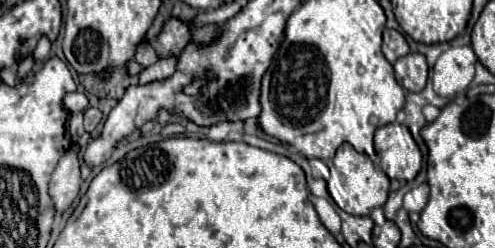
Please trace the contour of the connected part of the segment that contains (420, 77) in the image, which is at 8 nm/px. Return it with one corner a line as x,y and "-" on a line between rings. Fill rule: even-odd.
409,53
401,59
397,59
395,67
395,79
401,87
405,87
407,91
421,91
427,83
427,61
423,59
421,53

